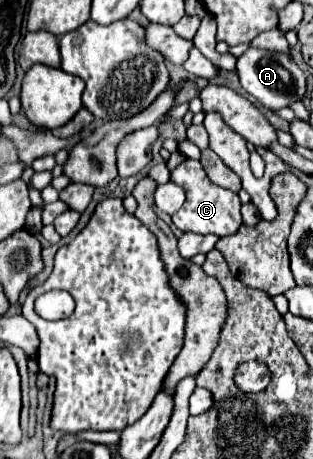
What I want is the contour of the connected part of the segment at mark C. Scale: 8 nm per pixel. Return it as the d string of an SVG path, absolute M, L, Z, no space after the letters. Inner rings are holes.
M185 159L171 173L171 181L179 183L179 187L183 187L185 195L187 195L183 207L173 215L173 225L177 229L181 229L183 233L187 233L187 231L201 233L201 235L213 233L213 235L219 235L219 237L237 233L237 229L241 227L241 213L239 213L241 201L239 201L237 193L227 191L227 189L211 183L211 179L205 175L205 171L203 171L199 161Z

